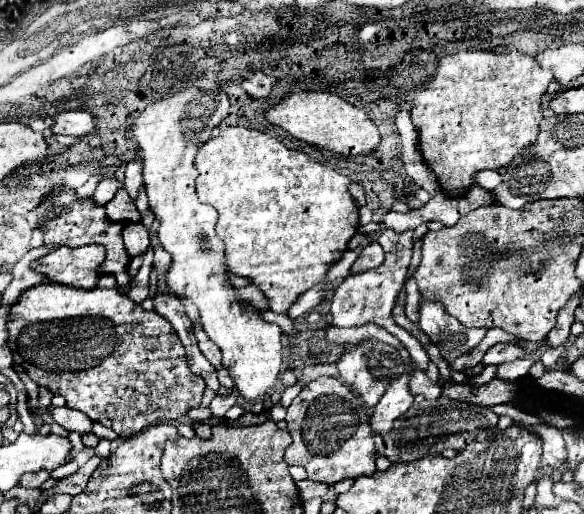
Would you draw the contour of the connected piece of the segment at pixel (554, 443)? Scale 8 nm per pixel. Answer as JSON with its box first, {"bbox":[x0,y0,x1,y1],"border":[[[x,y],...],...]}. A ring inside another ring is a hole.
{"bbox":[526,424,566,468],"border":[[[548,424],[526,426],[526,430],[532,430],[532,434],[542,438],[542,464],[552,466],[552,468],[560,468],[566,462],[566,448],[564,448],[562,430],[552,428]]]}

